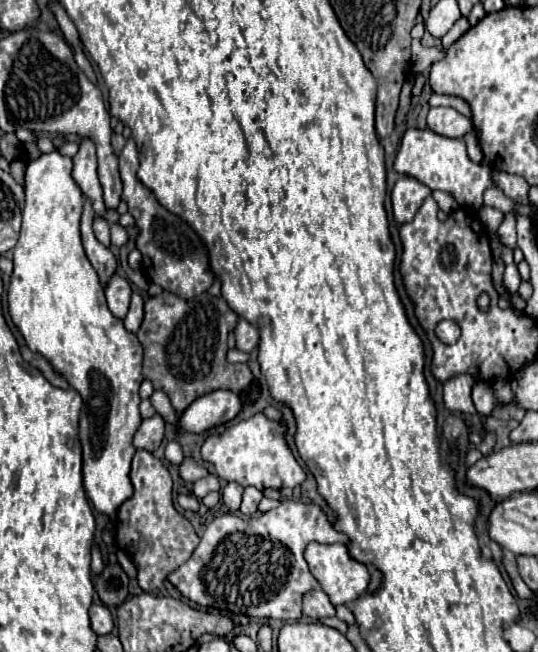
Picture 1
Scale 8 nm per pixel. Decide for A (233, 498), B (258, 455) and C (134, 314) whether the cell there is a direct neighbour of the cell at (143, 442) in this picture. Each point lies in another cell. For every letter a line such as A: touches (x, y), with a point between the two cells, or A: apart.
A: apart
B: apart
C: apart

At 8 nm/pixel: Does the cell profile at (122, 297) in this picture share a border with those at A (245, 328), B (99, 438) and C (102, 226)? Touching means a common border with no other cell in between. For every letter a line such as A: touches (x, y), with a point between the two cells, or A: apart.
A: apart
B: touches (108, 306)
C: apart

